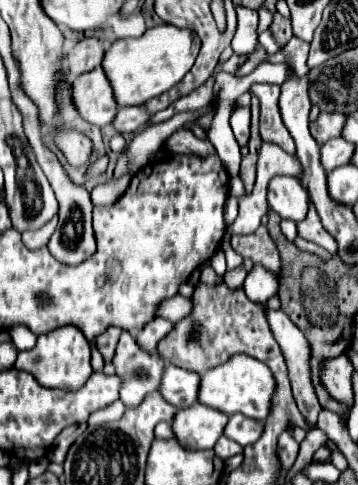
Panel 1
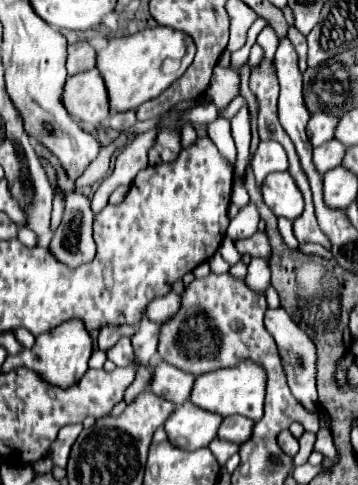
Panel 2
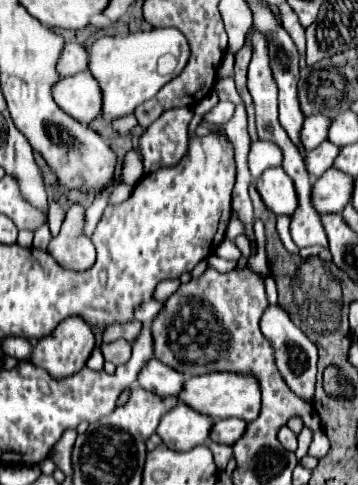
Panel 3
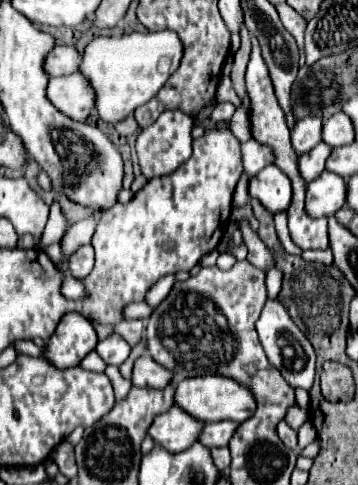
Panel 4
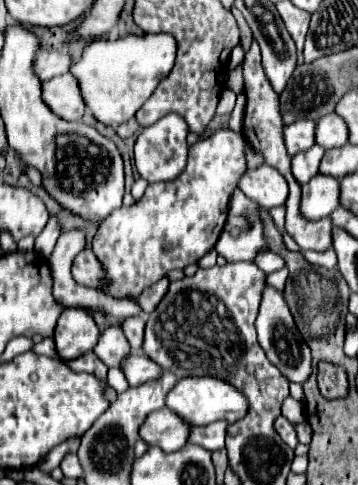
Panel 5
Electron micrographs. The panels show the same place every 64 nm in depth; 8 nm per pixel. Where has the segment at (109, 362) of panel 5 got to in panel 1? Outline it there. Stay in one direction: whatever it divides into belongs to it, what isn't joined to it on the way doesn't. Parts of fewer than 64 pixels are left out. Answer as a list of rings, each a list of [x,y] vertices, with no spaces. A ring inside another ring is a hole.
[[[124,332],[118,342],[114,356],[116,374],[122,380],[120,400],[134,408],[148,394],[160,390],[160,380],[164,372],[164,360],[158,352],[146,352],[138,346],[136,338],[130,332]]]

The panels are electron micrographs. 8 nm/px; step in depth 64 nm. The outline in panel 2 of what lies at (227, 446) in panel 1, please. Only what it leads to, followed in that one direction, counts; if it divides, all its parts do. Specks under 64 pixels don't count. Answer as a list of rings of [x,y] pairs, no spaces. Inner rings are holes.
[[[216,438],[212,444],[210,444],[210,450],[212,450],[212,454],[216,456],[216,460],[224,466],[226,464],[226,460],[234,454],[234,452],[238,452],[238,444],[234,444],[234,442],[228,442],[228,440],[220,440],[220,438]]]

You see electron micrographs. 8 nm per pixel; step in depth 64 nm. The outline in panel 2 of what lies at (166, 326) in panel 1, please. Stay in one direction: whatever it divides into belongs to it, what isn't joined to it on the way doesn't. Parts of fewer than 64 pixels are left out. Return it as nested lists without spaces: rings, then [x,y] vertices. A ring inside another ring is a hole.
[[[142,320],[138,332],[132,336],[136,358],[140,364],[148,366],[152,360],[156,360],[158,336],[160,336],[160,324],[152,320]]]

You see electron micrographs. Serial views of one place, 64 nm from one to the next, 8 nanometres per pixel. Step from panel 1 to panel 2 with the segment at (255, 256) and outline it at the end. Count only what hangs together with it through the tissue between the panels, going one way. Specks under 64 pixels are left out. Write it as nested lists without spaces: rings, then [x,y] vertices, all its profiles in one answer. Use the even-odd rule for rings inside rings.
[[[256,232],[254,236],[250,238],[244,238],[244,240],[236,240],[234,242],[236,250],[240,254],[250,254],[252,258],[264,258],[264,260],[270,260],[270,254],[272,254],[272,248],[270,248],[270,242],[268,242],[268,236],[266,232]]]

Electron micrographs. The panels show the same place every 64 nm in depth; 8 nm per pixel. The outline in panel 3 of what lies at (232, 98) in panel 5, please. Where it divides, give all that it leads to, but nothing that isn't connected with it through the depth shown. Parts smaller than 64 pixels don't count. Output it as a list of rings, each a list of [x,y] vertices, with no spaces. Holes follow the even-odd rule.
[[[218,102],[202,120],[208,122],[208,124],[214,124],[214,126],[222,126],[226,124],[230,118],[234,116],[234,104],[232,102]]]

